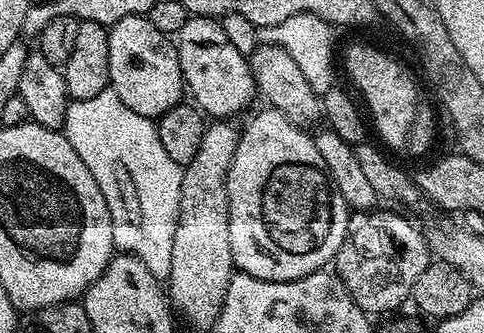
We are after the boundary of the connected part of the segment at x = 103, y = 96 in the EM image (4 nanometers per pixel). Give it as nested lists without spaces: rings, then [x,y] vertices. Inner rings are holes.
[[[111,87],[81,101],[69,100],[64,138],[78,151],[78,159],[90,167],[94,183],[110,207],[117,250],[132,253],[150,270],[150,275],[167,279],[174,252],[174,231],[182,199],[184,166],[174,163],[158,139],[156,121],[130,111]]]

